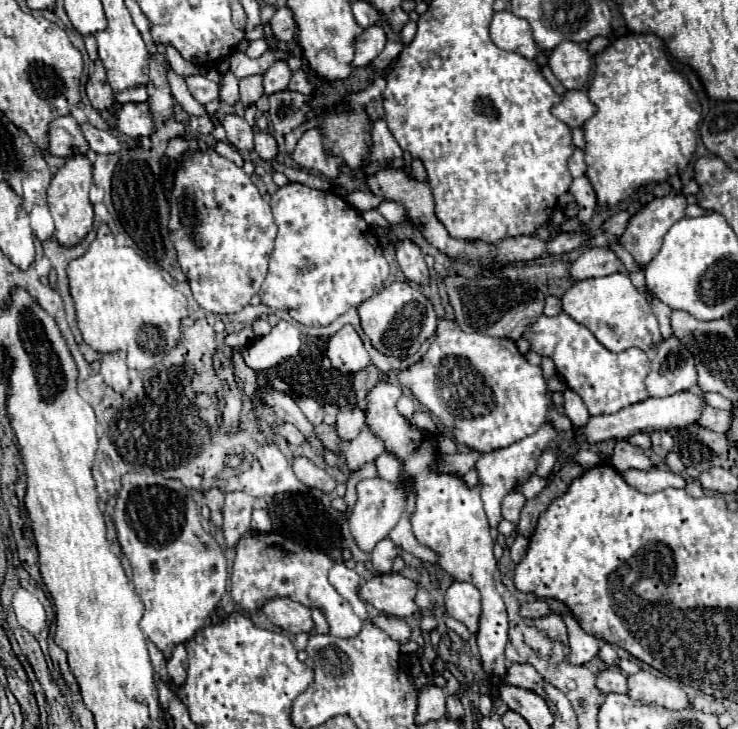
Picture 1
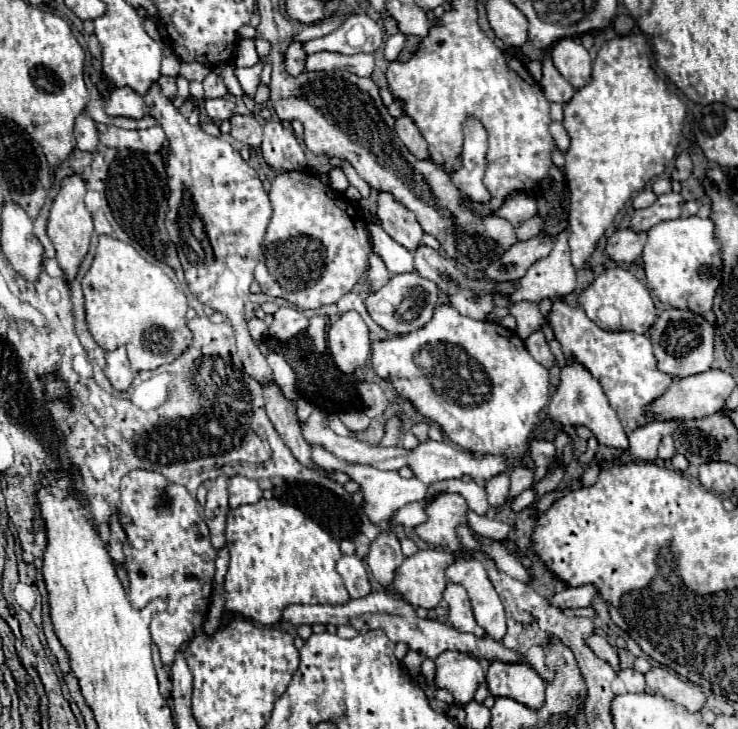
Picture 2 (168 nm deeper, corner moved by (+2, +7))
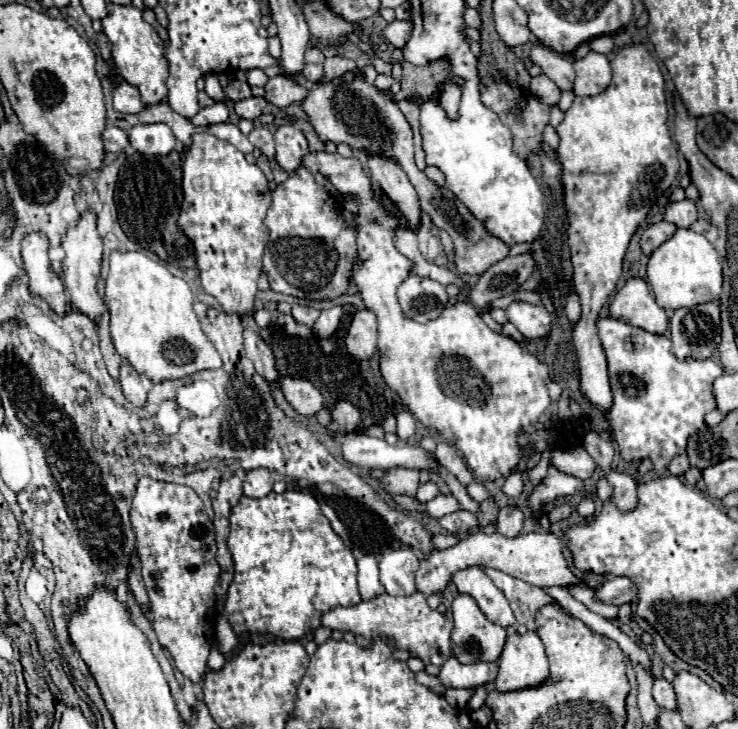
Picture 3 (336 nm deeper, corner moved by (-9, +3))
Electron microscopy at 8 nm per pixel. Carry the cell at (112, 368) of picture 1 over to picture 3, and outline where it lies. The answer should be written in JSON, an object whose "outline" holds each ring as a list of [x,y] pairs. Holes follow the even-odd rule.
{"outline":[[[128,361],[122,363],[120,367],[120,387],[124,391],[124,397],[136,405],[144,407],[146,405],[146,395],[152,389],[152,381],[146,375],[140,375]]]}

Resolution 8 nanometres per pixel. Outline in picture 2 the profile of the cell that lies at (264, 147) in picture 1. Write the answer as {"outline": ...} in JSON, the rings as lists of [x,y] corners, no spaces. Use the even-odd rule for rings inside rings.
{"outline":[[[267,121],[263,125],[261,153],[265,161],[279,171],[305,171],[305,155],[299,147],[293,131],[285,131],[279,121]]]}

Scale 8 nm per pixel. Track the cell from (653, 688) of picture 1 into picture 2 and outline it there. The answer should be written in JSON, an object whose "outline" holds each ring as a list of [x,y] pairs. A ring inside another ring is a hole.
{"outline":[[[655,667],[645,673],[645,693],[659,693],[687,711],[701,711],[705,705],[705,695],[699,685],[681,679],[673,669]]]}

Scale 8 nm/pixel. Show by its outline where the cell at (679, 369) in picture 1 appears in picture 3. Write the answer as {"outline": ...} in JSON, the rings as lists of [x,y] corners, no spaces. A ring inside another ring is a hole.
{"outline":[[[716,301],[702,303],[690,309],[676,309],[670,319],[670,339],[676,357],[710,357],[720,343],[720,305]]]}

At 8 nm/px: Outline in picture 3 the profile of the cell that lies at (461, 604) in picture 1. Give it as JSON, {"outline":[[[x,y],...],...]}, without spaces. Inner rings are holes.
{"outline":[[[458,595],[452,603],[452,615],[454,615],[454,629],[452,629],[452,655],[462,663],[470,665],[476,661],[498,661],[504,641],[506,641],[506,629],[488,621],[488,617],[480,611],[476,601],[470,595]]]}

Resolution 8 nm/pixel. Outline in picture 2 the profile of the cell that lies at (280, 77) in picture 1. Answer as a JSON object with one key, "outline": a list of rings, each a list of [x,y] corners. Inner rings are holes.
{"outline":[[[291,43],[289,49],[285,51],[285,57],[283,57],[283,61],[285,61],[285,71],[287,71],[289,75],[299,75],[299,73],[303,73],[305,57],[307,57],[307,55],[305,55],[301,43]]]}

